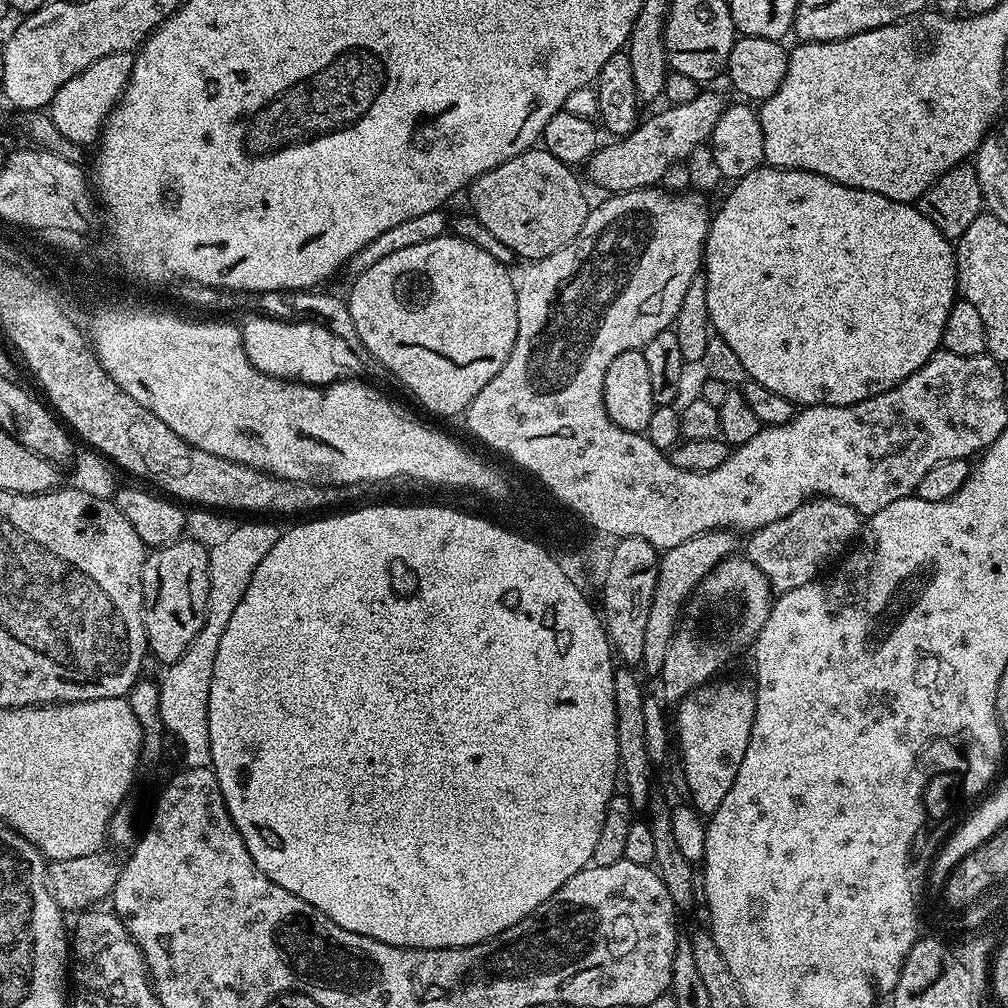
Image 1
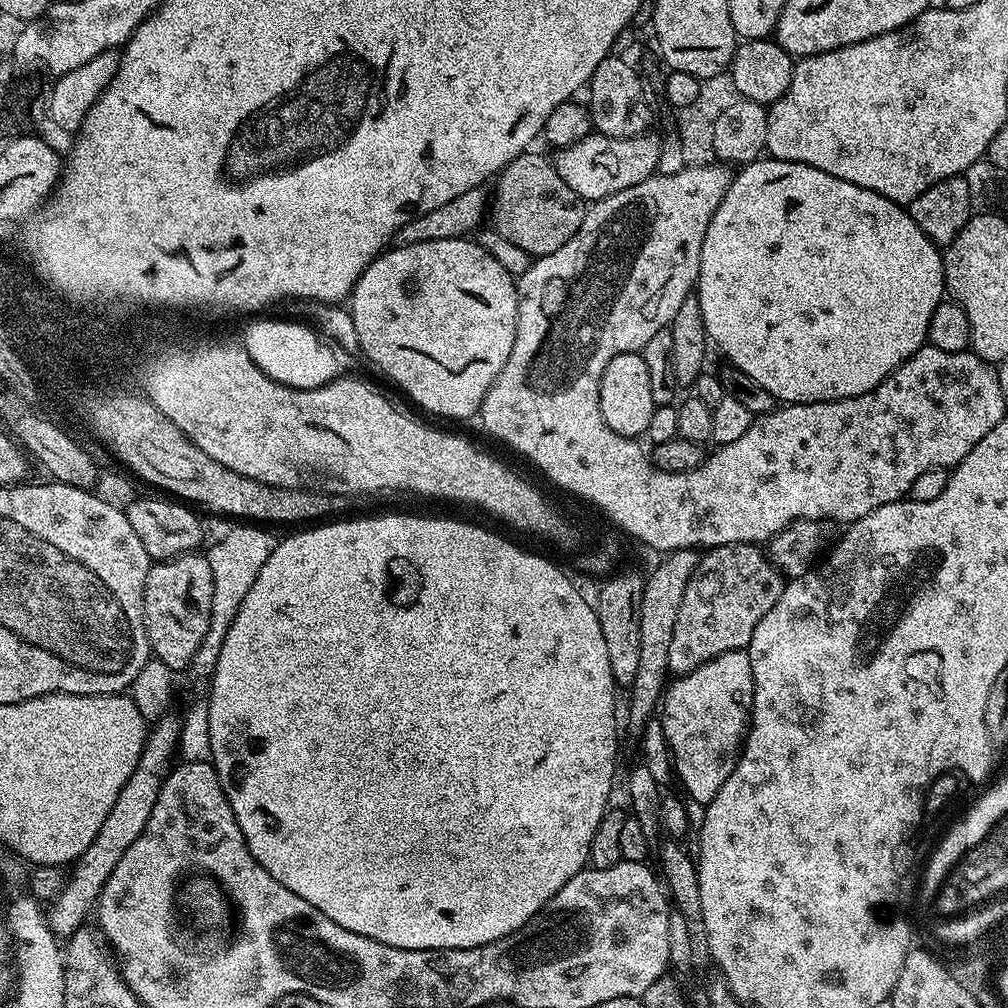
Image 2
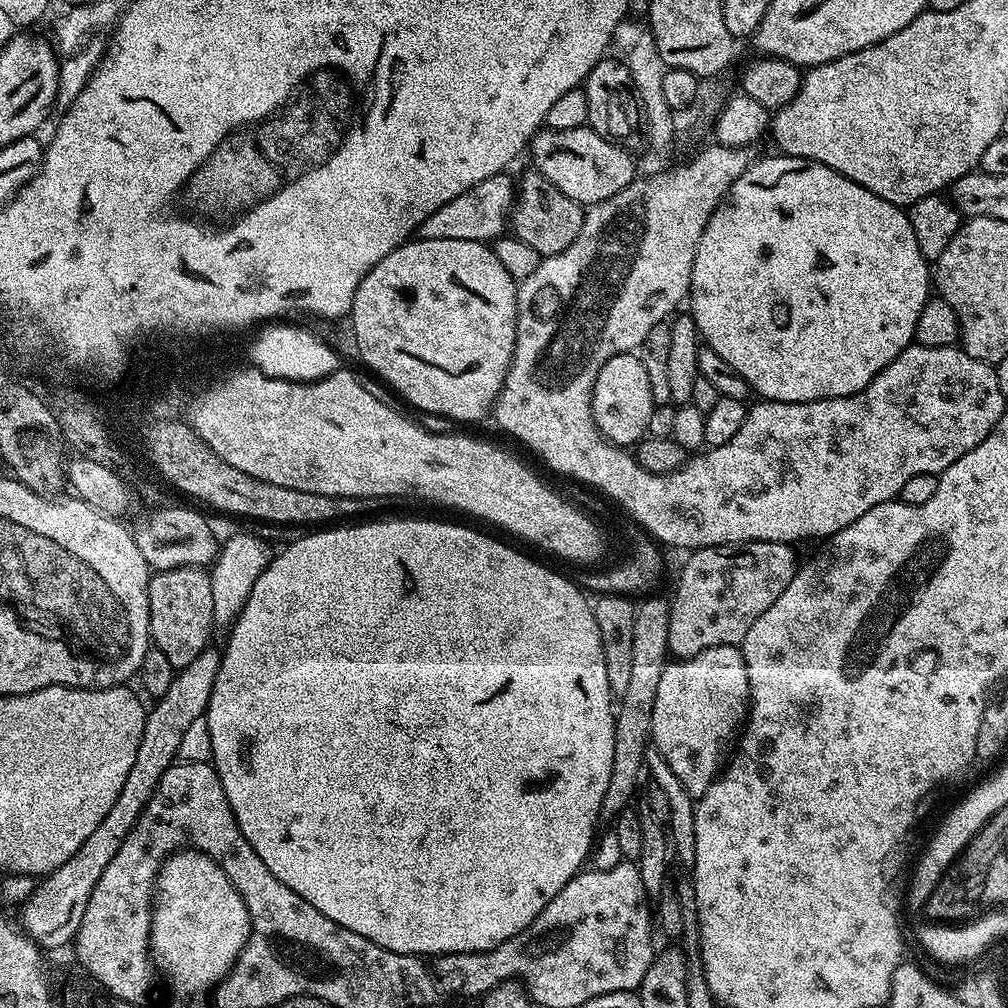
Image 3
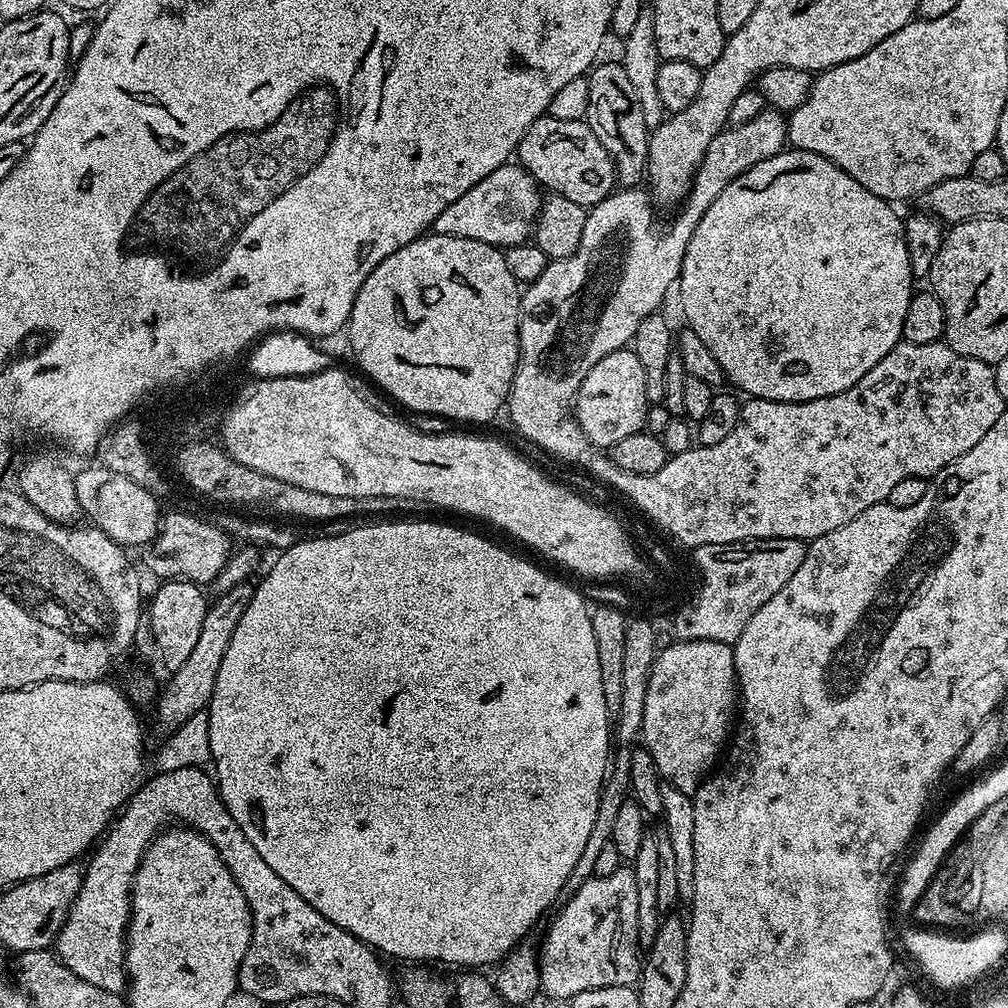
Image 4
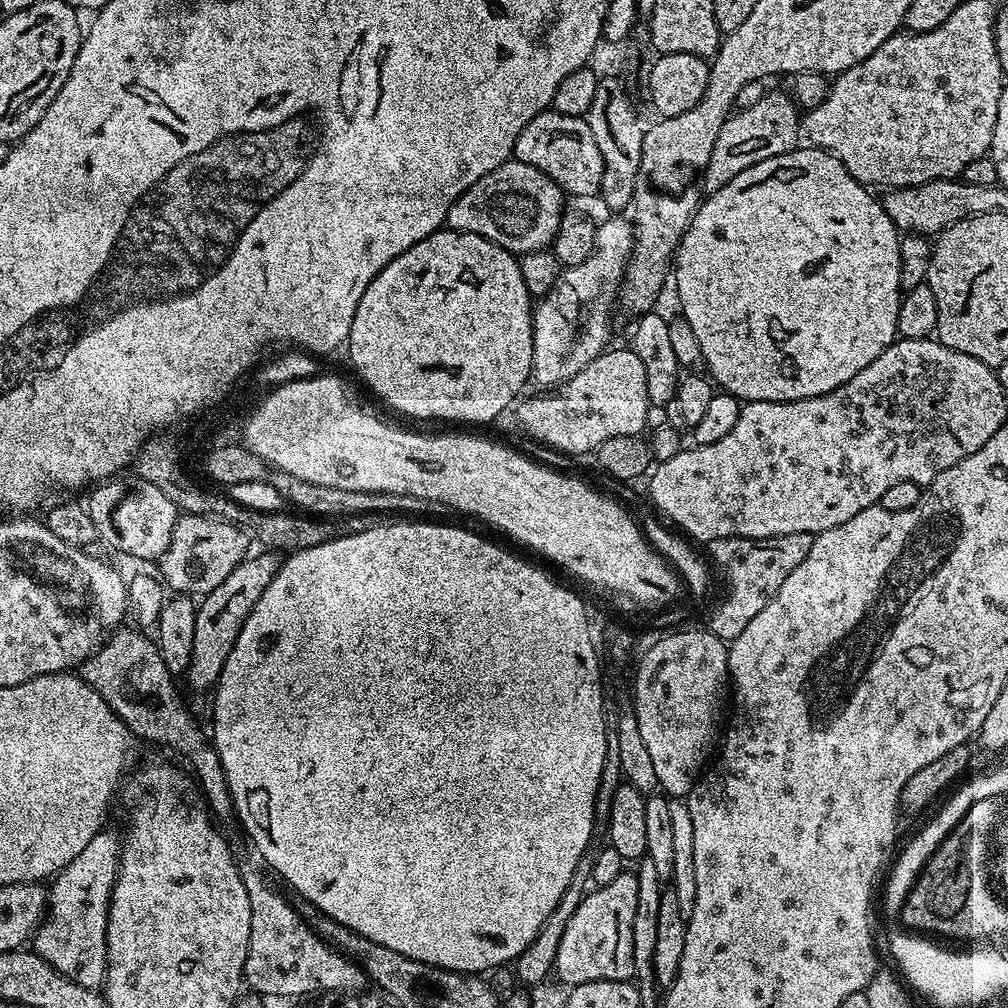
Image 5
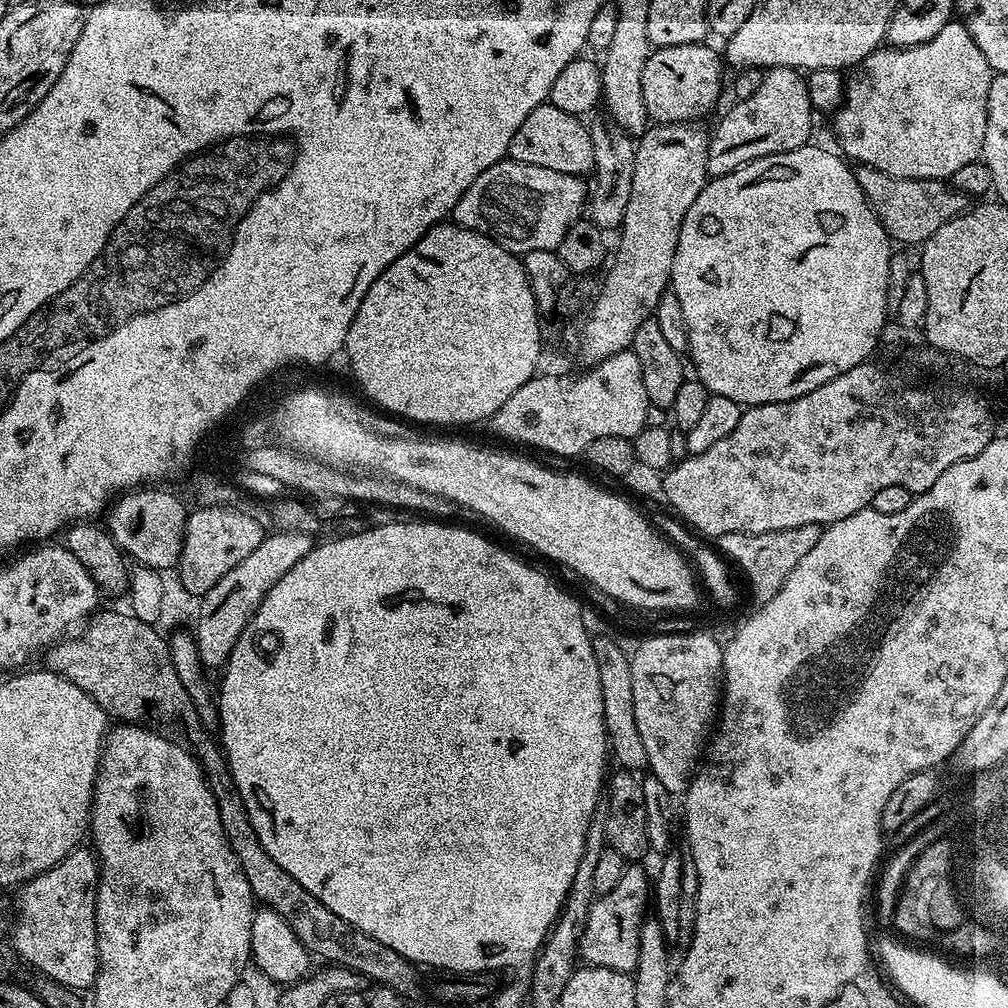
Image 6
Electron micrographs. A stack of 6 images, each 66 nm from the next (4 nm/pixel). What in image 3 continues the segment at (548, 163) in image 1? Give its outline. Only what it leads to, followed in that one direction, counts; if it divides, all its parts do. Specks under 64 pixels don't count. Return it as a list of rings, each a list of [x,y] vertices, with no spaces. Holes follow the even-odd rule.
[[[529,170],[518,180],[516,202],[510,217],[510,232],[522,242],[534,246],[540,257],[553,256],[566,250],[566,246],[570,246],[570,242],[578,238],[584,213],[582,205],[574,202],[574,198],[566,198],[566,194],[562,194],[562,190],[554,186],[554,182],[547,180],[540,172]]]

